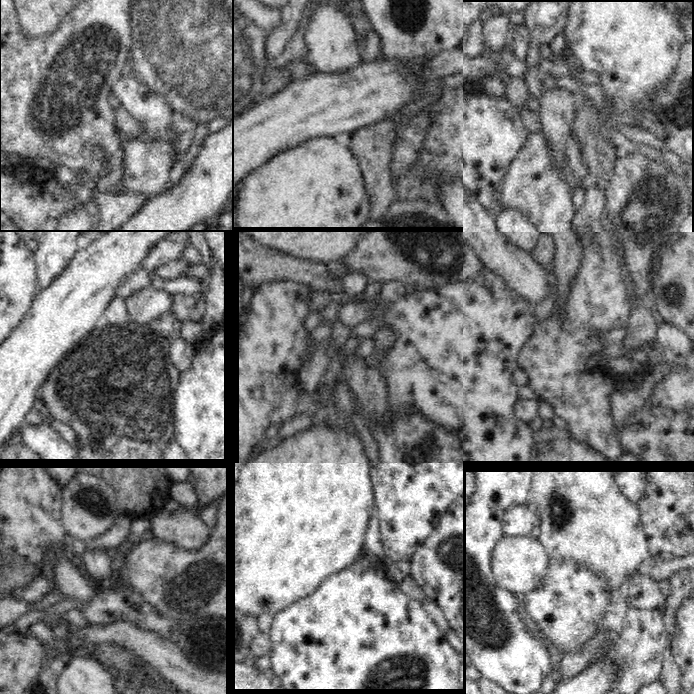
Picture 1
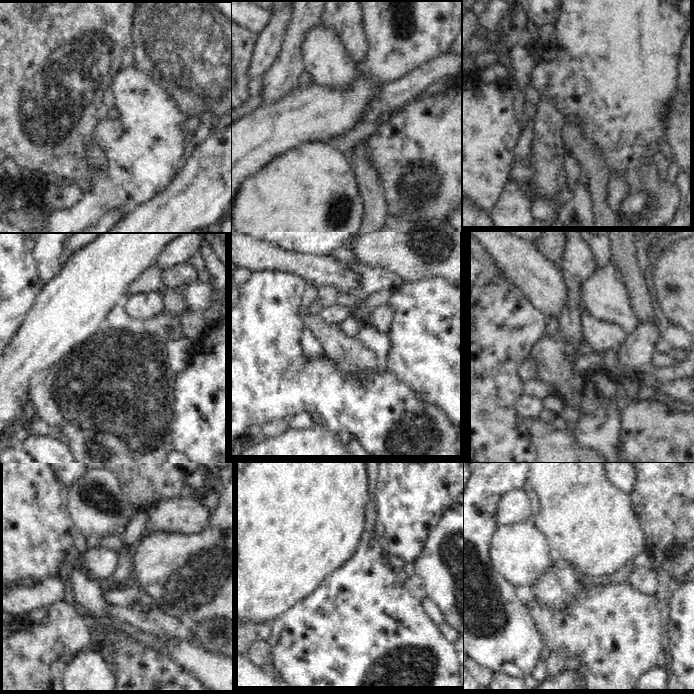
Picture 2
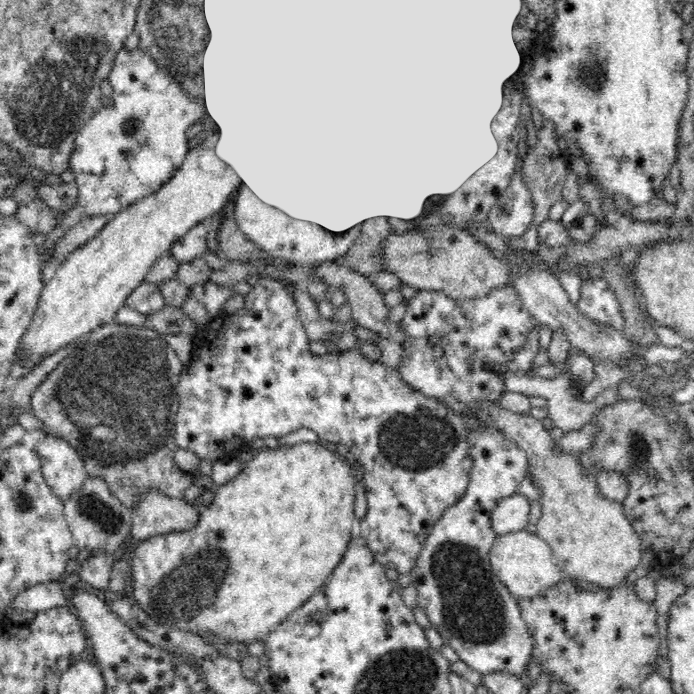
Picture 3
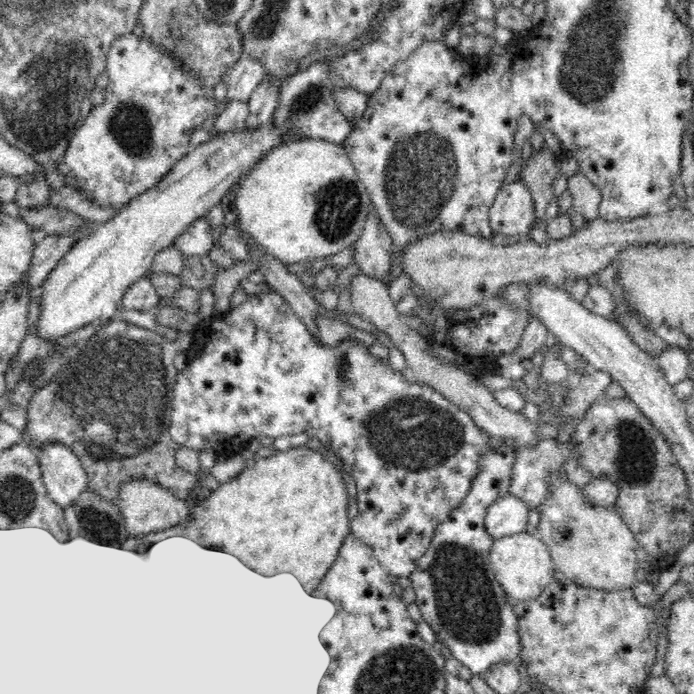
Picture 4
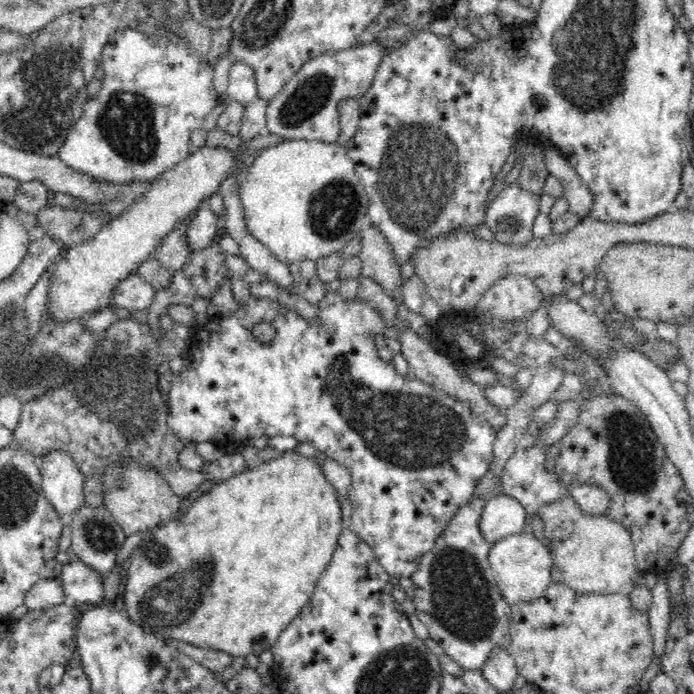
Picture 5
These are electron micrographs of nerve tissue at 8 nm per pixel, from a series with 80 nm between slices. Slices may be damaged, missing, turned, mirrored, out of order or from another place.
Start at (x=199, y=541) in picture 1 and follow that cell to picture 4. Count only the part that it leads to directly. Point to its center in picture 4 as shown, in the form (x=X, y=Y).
(x=147, y=507)

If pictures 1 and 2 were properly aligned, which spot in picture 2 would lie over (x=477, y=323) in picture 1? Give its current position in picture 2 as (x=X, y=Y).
(x=485, y=323)

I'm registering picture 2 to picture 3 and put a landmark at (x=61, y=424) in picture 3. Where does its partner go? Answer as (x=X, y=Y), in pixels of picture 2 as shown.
(x=54, y=426)

